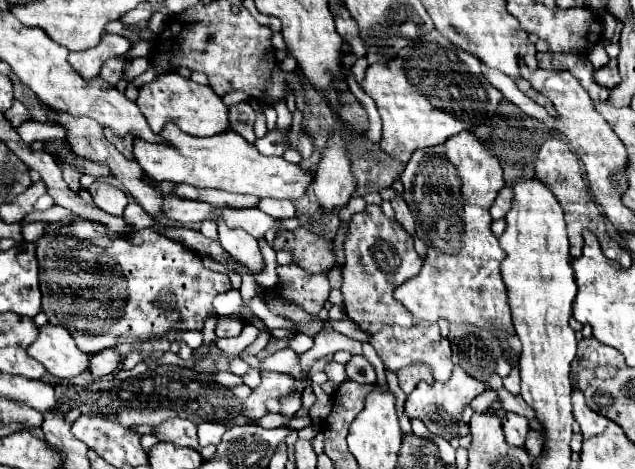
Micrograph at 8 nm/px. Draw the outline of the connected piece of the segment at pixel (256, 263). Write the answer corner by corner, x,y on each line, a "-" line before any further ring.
222,219
218,221
218,241
230,253
230,257
244,263
252,273
260,273
264,269
258,241
252,235
244,233
244,229
230,229

